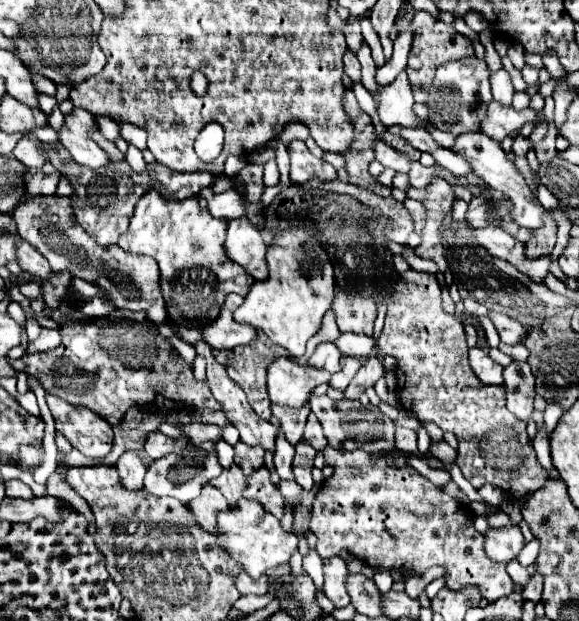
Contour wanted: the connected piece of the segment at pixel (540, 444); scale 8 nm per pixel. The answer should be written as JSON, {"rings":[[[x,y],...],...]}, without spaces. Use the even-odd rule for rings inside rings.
{"rings":[[[545,427],[537,429],[537,435],[535,435],[535,439],[533,439],[533,447],[535,447],[535,451],[537,451],[539,463],[541,463],[547,471],[551,471],[551,469],[553,469],[553,463],[551,463],[551,457],[549,457],[549,433],[547,433]]]}

